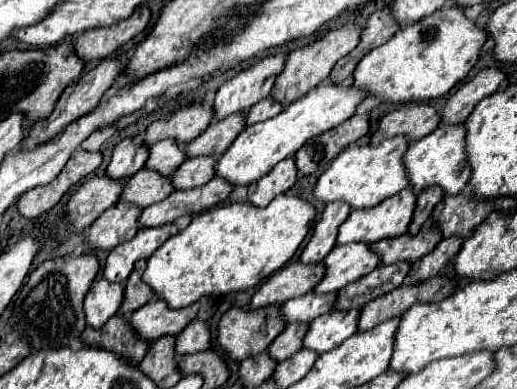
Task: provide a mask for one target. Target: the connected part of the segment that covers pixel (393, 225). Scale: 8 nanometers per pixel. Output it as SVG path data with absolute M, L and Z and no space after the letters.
M405 188L369 210L353 210L347 222L341 224L339 228L337 244L349 242L373 244L381 238L405 234L413 218L415 200L417 196L409 188Z

